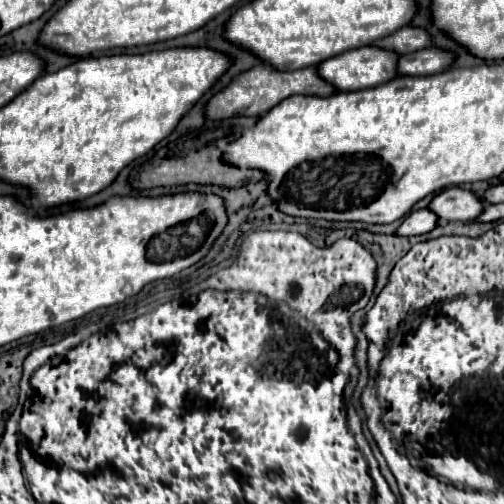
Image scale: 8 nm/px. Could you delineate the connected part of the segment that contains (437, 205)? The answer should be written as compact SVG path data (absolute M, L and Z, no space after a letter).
M452 187L442 191L438 197L434 197L434 201L428 207L434 209L434 213L438 213L440 219L468 223L482 213L486 203L482 203L480 199L482 197L470 189Z

